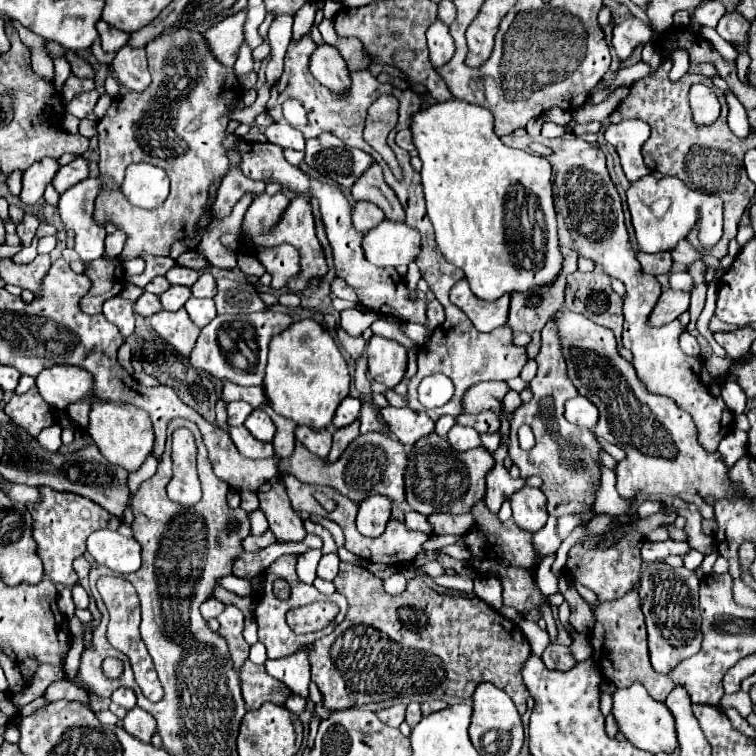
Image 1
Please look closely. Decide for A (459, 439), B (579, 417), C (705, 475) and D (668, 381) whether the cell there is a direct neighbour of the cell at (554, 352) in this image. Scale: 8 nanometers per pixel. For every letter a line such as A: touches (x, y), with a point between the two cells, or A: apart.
A: apart
B: touches (570, 421)
C: touches (561, 351)
D: apart

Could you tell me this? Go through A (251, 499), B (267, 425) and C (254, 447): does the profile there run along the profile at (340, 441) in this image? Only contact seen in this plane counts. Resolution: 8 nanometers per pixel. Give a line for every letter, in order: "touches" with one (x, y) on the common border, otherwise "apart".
A: apart
B: apart
C: apart

